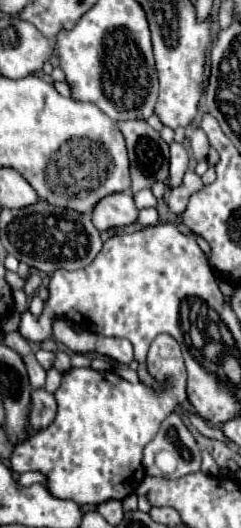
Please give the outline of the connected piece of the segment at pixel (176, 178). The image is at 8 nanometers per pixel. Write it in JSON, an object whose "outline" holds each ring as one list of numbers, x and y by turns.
{"outline":[[171,142,171,158,169,158,169,164,171,164,171,174,169,174,169,184,171,186,179,186,181,184,181,178,189,166,189,158,187,158,187,150,183,144,179,142]]}

